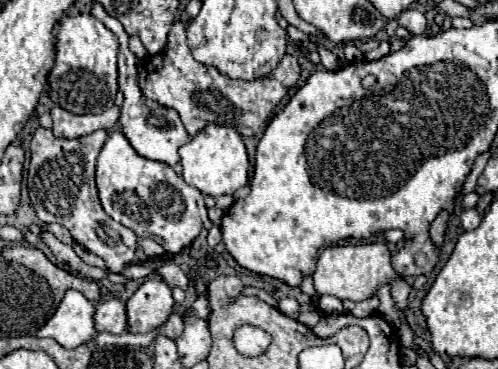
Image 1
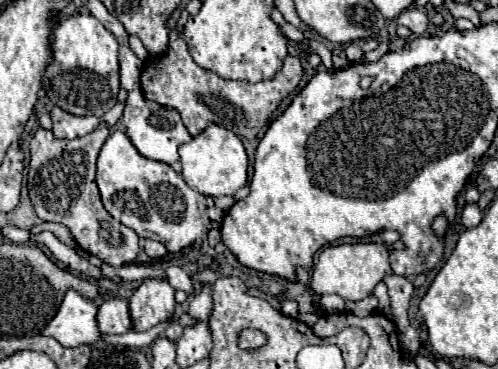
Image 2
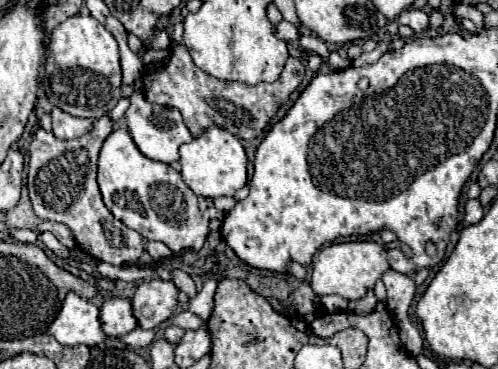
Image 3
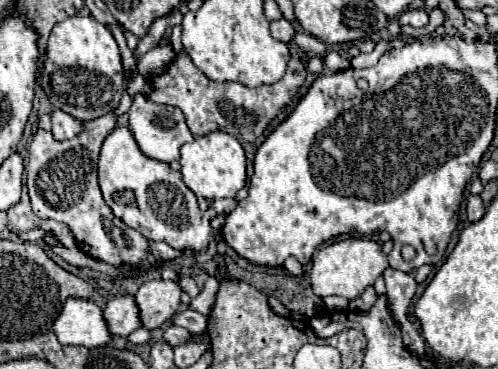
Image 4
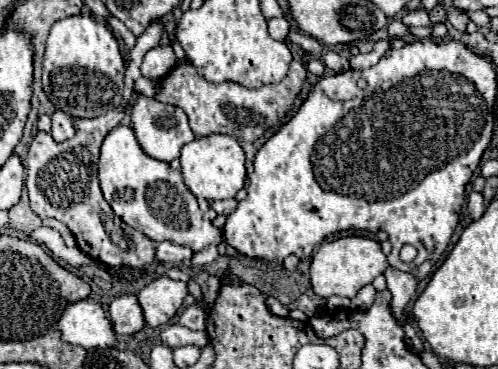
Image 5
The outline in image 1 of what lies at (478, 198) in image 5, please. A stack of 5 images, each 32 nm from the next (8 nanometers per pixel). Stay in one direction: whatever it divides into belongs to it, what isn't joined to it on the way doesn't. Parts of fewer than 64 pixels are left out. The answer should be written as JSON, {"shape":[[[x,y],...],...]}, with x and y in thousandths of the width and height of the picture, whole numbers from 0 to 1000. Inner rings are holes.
{"shape":[[[940,564],[940,569],[932,569],[928,575],[928,585],[924,585],[924,596],[928,596],[928,612],[932,612],[932,623],[952,623],[952,618],[960,618],[960,607],[964,607],[964,580],[960,580],[960,569],[956,564]]]}

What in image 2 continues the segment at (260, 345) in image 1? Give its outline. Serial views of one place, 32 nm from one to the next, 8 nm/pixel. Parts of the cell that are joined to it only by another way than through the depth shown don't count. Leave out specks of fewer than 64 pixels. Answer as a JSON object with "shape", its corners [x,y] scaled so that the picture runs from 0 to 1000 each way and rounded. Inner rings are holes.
{"shape":[[[490,894],[482,905],[482,938],[490,949],[502,949],[502,943],[522,943],[522,932],[530,932],[530,905],[526,900],[506,900],[506,894]]]}

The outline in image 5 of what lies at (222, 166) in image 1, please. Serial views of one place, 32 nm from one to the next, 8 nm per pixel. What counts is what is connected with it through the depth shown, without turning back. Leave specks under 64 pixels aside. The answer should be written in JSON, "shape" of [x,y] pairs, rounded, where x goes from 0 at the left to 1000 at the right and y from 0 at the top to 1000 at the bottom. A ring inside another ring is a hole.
{"shape":[[[426,363],[414,374],[394,374],[390,385],[365,401],[365,477],[369,499],[394,537],[410,537],[418,547],[470,537],[478,515],[490,509],[494,455],[490,455],[490,407],[478,379],[454,363]]]}

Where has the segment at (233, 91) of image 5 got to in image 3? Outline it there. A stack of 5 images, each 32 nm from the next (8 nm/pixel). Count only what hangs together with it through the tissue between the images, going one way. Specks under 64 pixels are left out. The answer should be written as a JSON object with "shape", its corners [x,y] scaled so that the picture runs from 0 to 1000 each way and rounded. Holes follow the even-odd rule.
{"shape":[[[345,114],[337,168],[289,201],[289,260],[301,276],[357,293],[386,369],[402,369],[418,347],[438,341],[474,363],[482,379],[510,379],[534,352],[542,325],[554,314],[558,293],[586,260],[586,249],[606,228],[606,217],[610,217],[606,168],[598,157],[578,157],[562,217],[546,228],[526,222],[518,233],[498,233],[486,222],[446,222],[394,184],[369,119],[353,125]]]}

